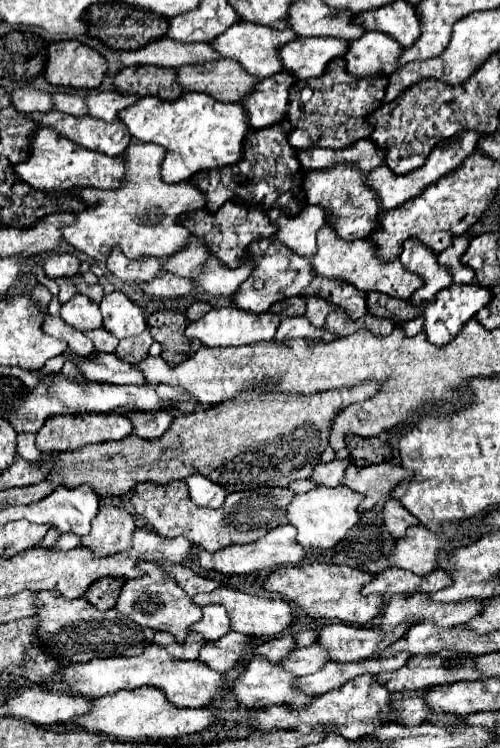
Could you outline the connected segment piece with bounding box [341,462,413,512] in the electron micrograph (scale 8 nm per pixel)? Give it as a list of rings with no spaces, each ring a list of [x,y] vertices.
[[[389,462],[363,466],[363,468],[349,464],[341,478],[341,484],[347,488],[353,488],[353,492],[359,492],[365,496],[365,500],[357,508],[357,512],[365,512],[365,510],[371,510],[377,504],[377,500],[389,496],[393,486],[397,486],[399,482],[403,482],[409,476],[413,476],[409,470],[403,470]]]

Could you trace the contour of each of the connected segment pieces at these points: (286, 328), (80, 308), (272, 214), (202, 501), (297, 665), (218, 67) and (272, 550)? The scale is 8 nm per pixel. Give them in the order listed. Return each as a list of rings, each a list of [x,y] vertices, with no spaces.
[[[305,316],[281,318],[275,340],[287,342],[287,340],[295,340],[295,338],[313,340],[313,342],[331,342],[333,340],[333,336],[329,336],[329,332],[325,332],[325,328],[315,328]]]
[[[73,296],[67,304],[61,306],[61,318],[75,326],[77,330],[85,332],[85,330],[95,330],[101,328],[101,312],[99,312],[99,304],[91,302],[87,296]]]
[[[307,206],[297,216],[285,216],[281,214],[281,210],[269,210],[267,216],[277,228],[275,238],[287,248],[297,252],[299,256],[313,256],[313,252],[317,252],[315,234],[321,226],[325,226],[323,208]]]
[[[193,474],[193,476],[187,476],[185,478],[185,484],[189,488],[189,496],[191,500],[197,504],[197,506],[203,506],[203,508],[221,508],[227,492],[213,484],[211,480],[203,478],[201,474]]]
[[[313,644],[307,648],[299,648],[293,650],[293,654],[289,654],[287,658],[283,658],[279,664],[291,672],[293,676],[305,676],[305,674],[313,674],[321,668],[321,664],[327,664],[327,654],[325,648]]]
[[[229,58],[181,66],[177,68],[177,80],[183,90],[203,92],[219,102],[239,102],[257,84],[255,76],[249,76],[241,64]]]
[[[289,524],[285,526],[277,526],[277,528],[271,528],[263,538],[251,542],[251,544],[243,544],[243,546],[229,546],[229,548],[223,548],[221,552],[215,552],[215,554],[209,554],[201,548],[193,548],[191,550],[191,556],[193,556],[193,562],[197,566],[201,566],[203,570],[215,570],[219,574],[251,574],[255,570],[265,570],[265,568],[281,568],[281,566],[293,566],[293,564],[299,564],[303,558],[305,558],[305,550],[301,548],[301,544],[295,542],[295,536],[297,532],[293,532],[293,528],[289,528]]]

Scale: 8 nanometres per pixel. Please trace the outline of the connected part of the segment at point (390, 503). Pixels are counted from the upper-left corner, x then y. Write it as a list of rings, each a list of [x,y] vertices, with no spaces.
[[[389,498],[383,506],[383,522],[385,522],[387,532],[397,540],[405,534],[409,526],[415,524],[415,518],[409,512],[405,512],[405,508],[401,508],[399,500]]]

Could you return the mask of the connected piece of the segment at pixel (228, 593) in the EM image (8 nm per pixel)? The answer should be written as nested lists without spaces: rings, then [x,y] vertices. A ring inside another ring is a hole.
[[[221,586],[213,592],[201,592],[193,598],[195,604],[199,606],[207,606],[207,604],[221,604],[227,608],[229,612],[229,620],[231,620],[231,630],[233,632],[241,632],[245,636],[275,636],[279,632],[283,632],[291,622],[293,622],[293,616],[291,616],[291,608],[287,602],[283,600],[267,600],[267,598],[259,598],[259,596],[249,596],[249,594],[243,594],[239,590],[233,590],[233,588],[227,588],[227,586]]]

